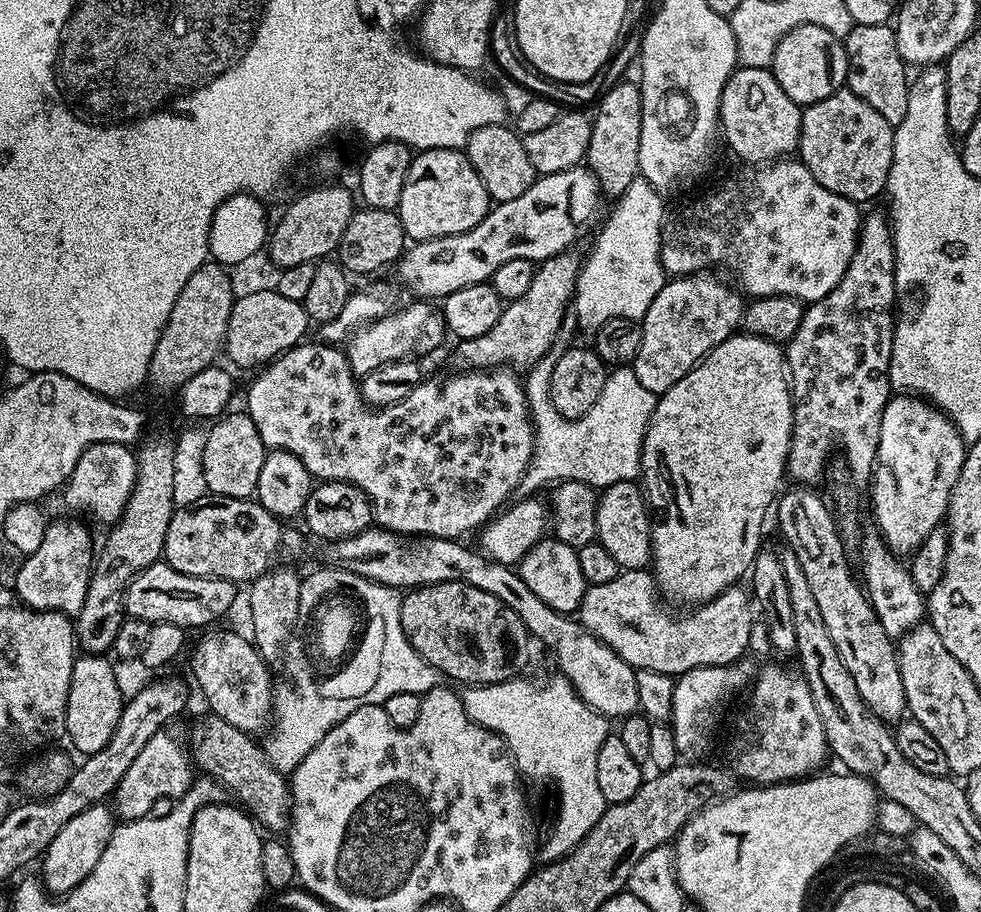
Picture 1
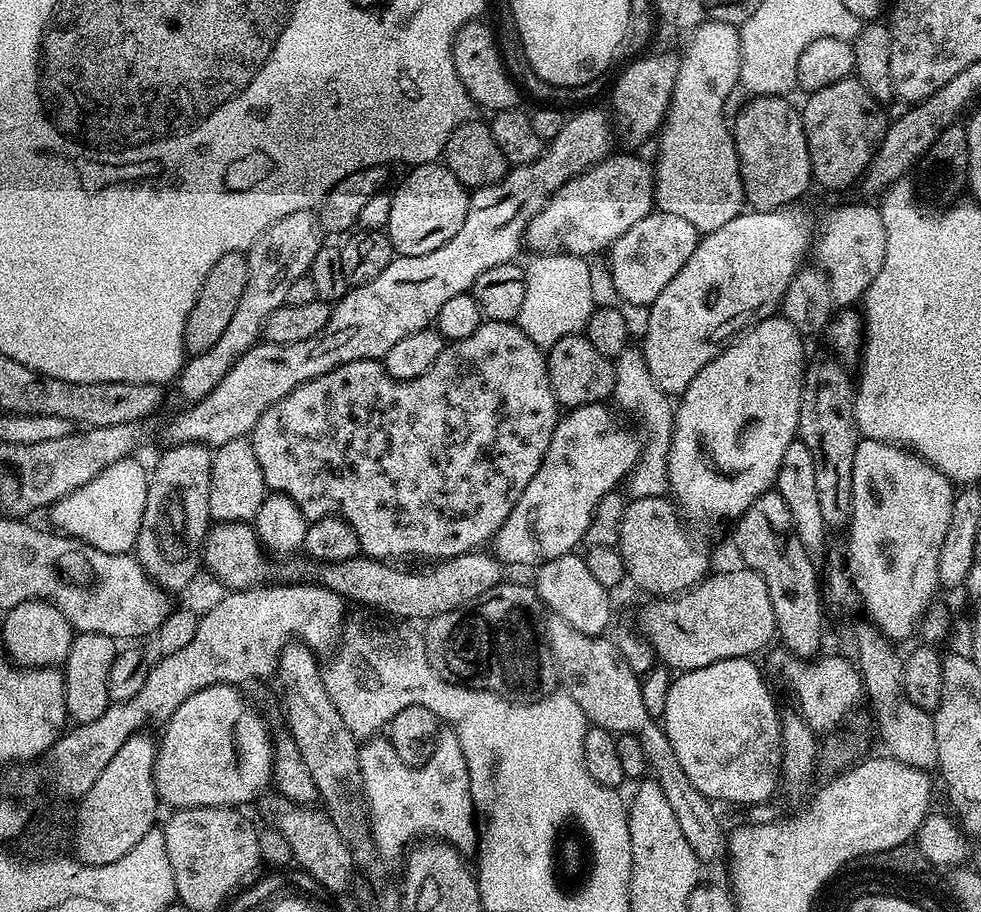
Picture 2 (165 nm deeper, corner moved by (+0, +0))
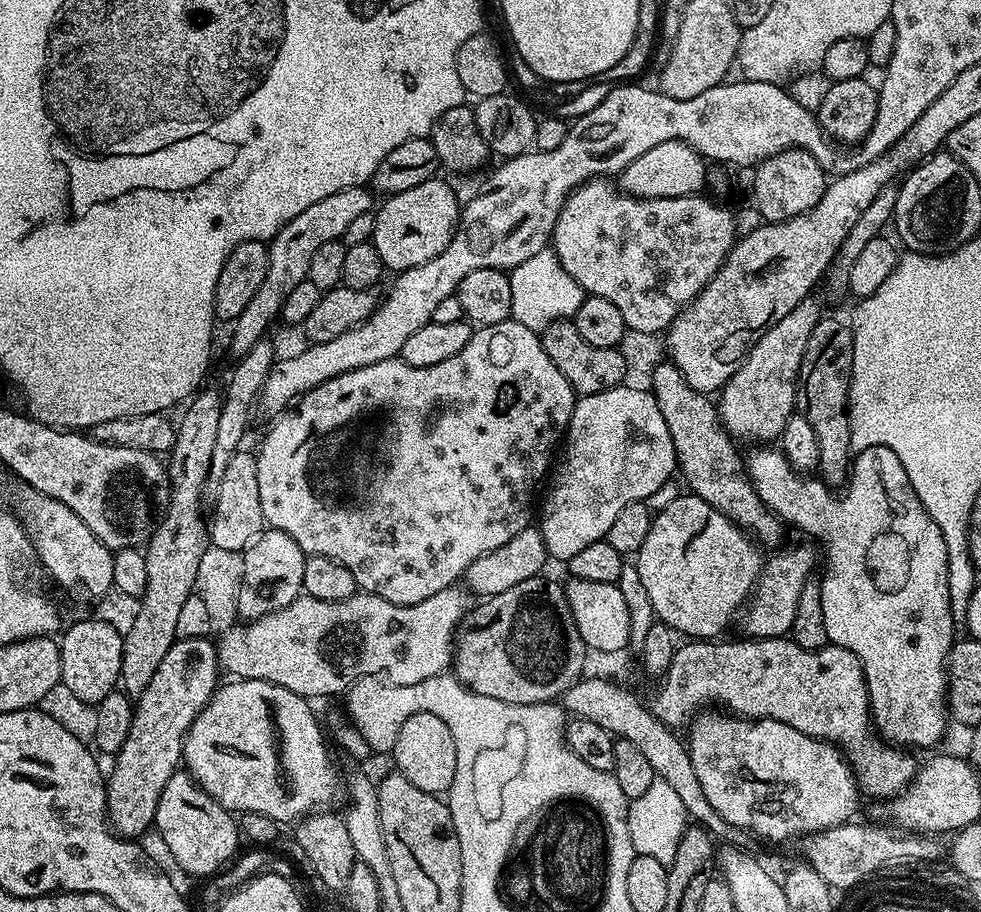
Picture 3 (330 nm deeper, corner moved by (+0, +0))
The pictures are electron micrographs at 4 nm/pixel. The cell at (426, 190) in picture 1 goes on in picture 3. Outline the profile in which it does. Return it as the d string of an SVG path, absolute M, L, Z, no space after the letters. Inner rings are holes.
M433 178L422 182L422 186L414 186L414 190L402 190L388 196L380 212L378 208L370 242L378 250L385 269L403 270L422 266L422 262L438 258L438 254L442 254L452 241L460 222L462 200L456 197L455 190L446 181L440 179Z

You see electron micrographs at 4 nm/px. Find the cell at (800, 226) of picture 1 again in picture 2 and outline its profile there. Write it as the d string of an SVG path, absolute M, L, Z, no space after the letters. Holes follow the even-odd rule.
M875 203L844 204L824 216L824 225L819 225L814 236L815 263L828 275L832 287L832 299L837 305L852 306L863 301L866 290L874 278L878 278L878 270L882 270L882 262L886 262L886 226L882 226L882 214Z

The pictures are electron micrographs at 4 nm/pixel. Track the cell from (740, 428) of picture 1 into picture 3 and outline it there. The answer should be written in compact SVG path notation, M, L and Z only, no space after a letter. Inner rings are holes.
M812 298L802 301L786 314L786 318L764 331L740 361L736 373L720 389L719 419L733 441L756 444L752 446L767 445L779 438L789 416L797 411L796 381L800 378L802 358L814 326L822 318L814 301Z

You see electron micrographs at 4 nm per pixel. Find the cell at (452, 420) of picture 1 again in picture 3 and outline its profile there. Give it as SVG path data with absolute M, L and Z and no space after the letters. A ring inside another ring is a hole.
M511 318L477 327L470 342L466 342L466 346L462 346L454 358L446 358L446 362L438 362L438 366L410 366L405 360L393 358L352 368L349 372L322 382L317 388L311 388L295 401L291 410L273 419L276 421L265 434L256 456L258 502L262 506L265 525L290 534L290 538L294 538L294 542L298 542L308 556L330 558L350 570L361 592L371 592L395 604L422 602L453 587L471 563L504 546L510 538L533 523L532 499L536 496L536 487L553 467L554 457L565 439L577 399L570 382L562 376L562 370L550 362L550 354L546 354L539 335Z

